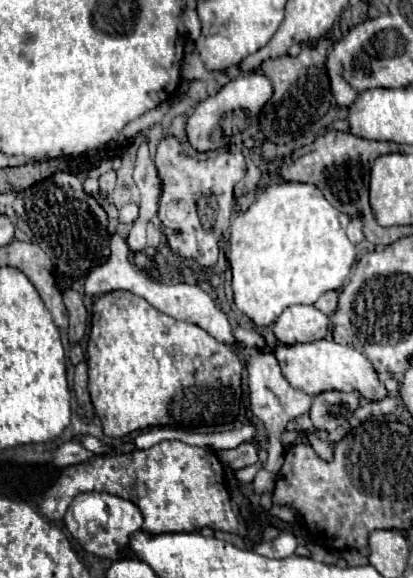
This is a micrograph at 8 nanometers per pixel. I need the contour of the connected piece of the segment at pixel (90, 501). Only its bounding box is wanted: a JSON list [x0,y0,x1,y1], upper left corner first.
[63,492,142,560]

